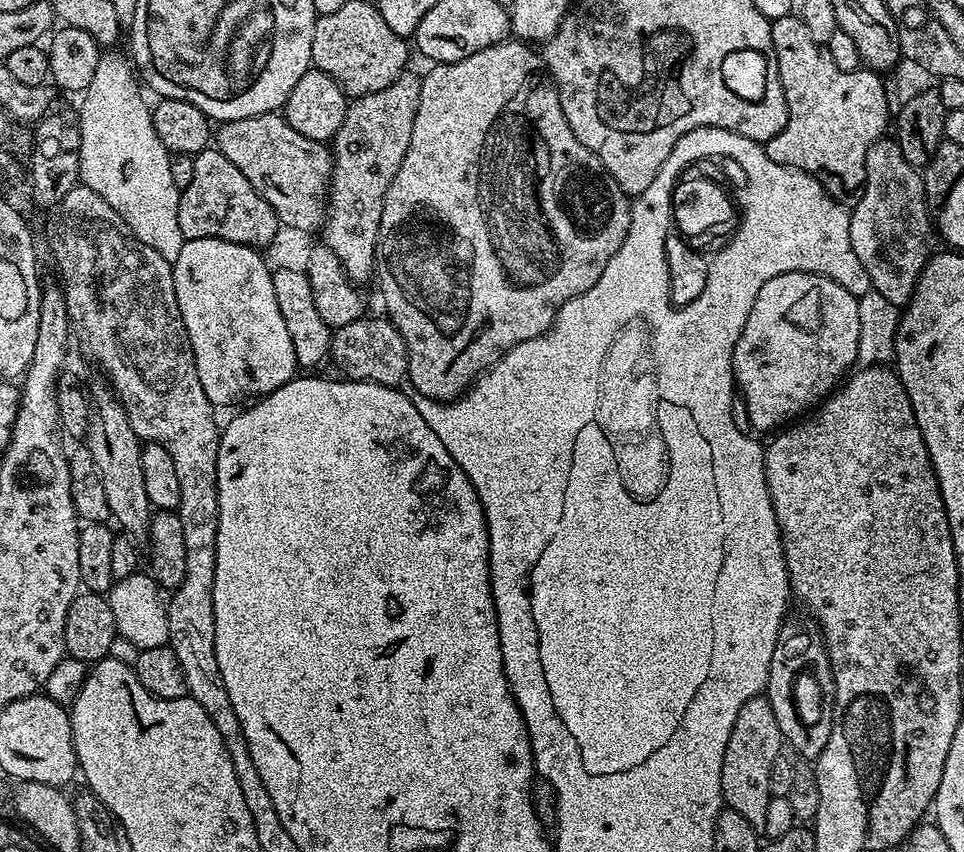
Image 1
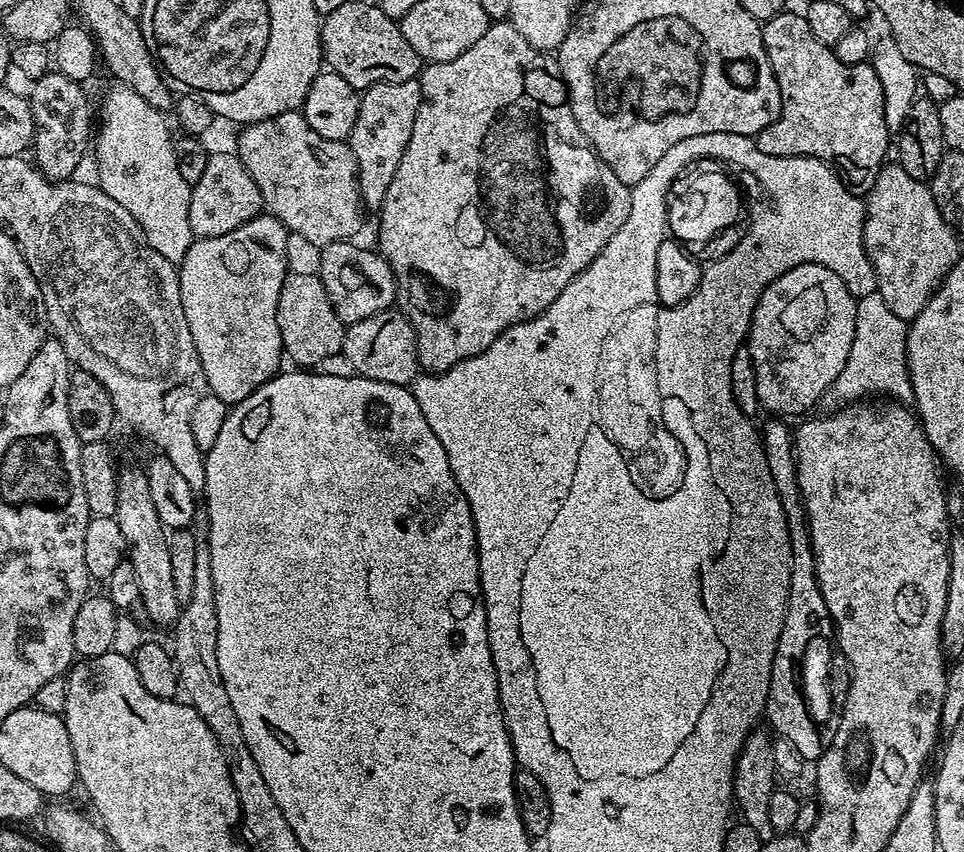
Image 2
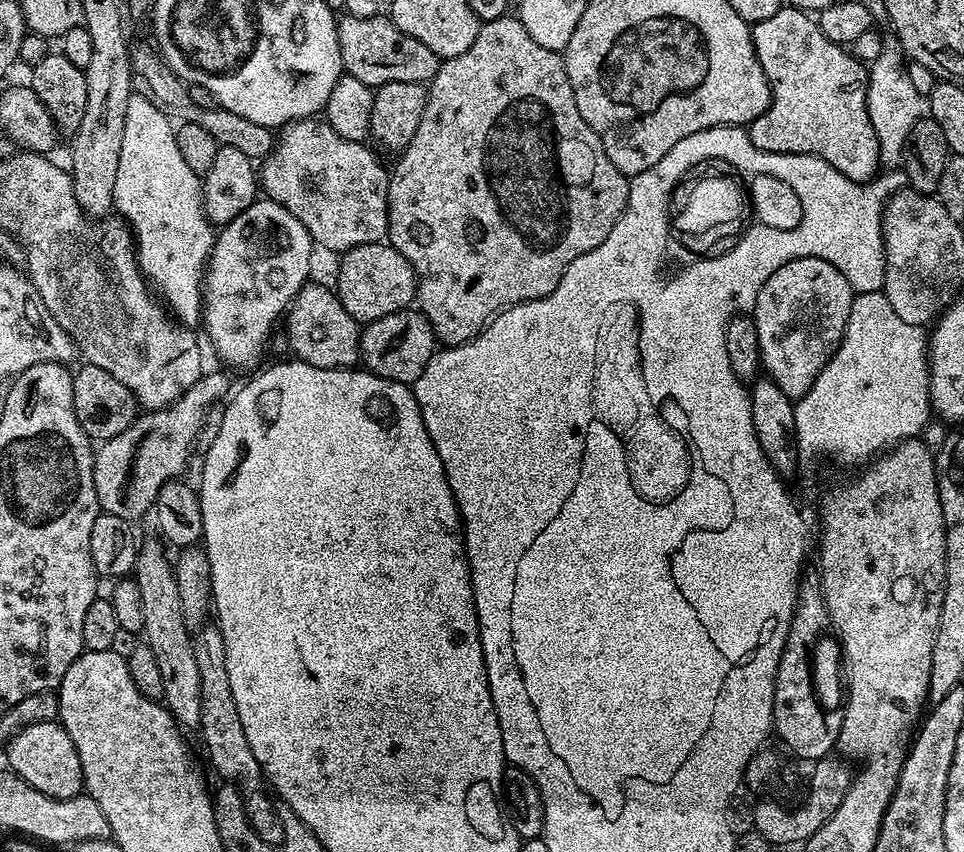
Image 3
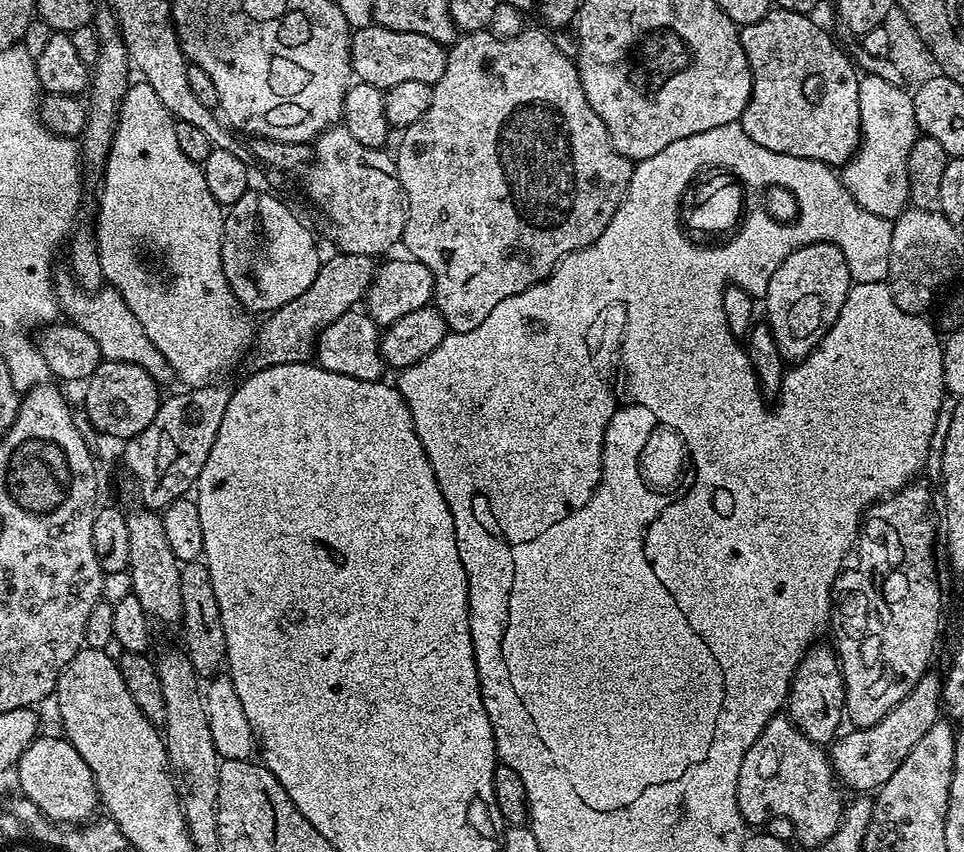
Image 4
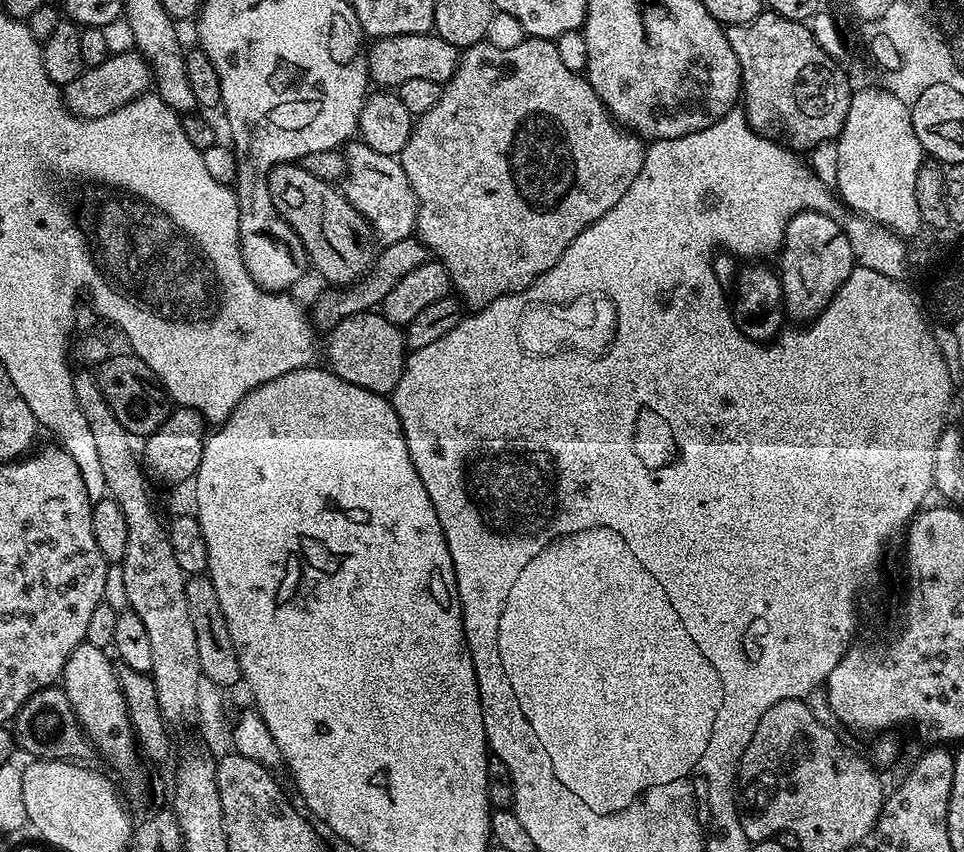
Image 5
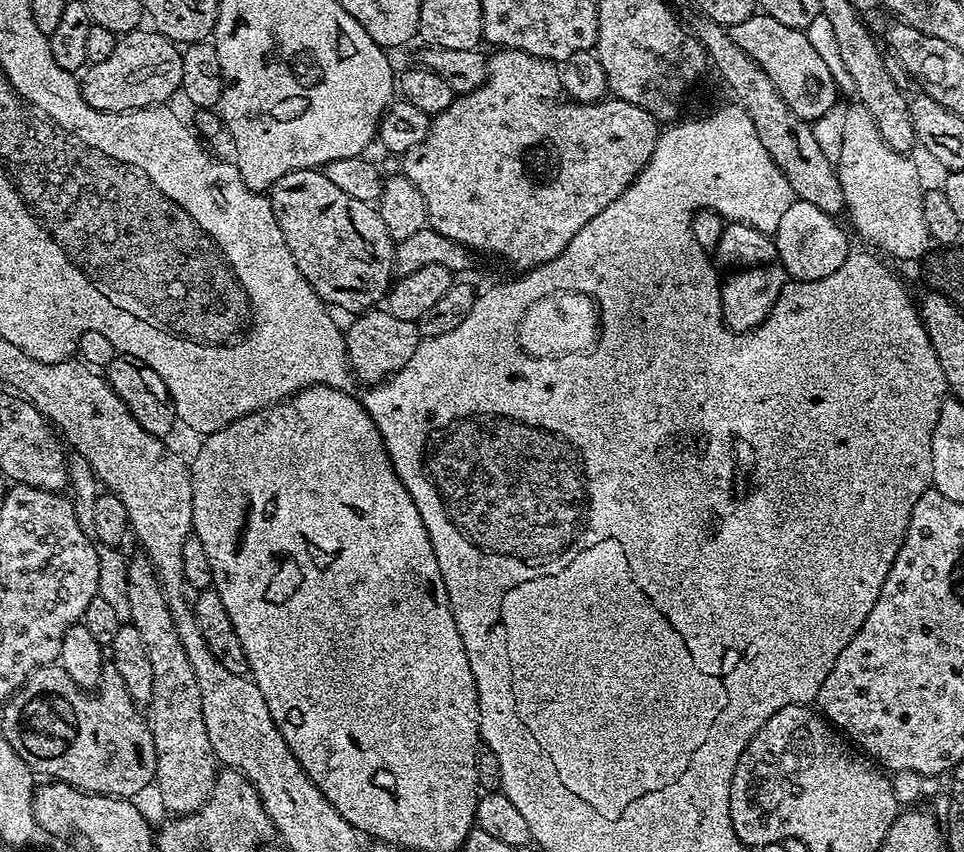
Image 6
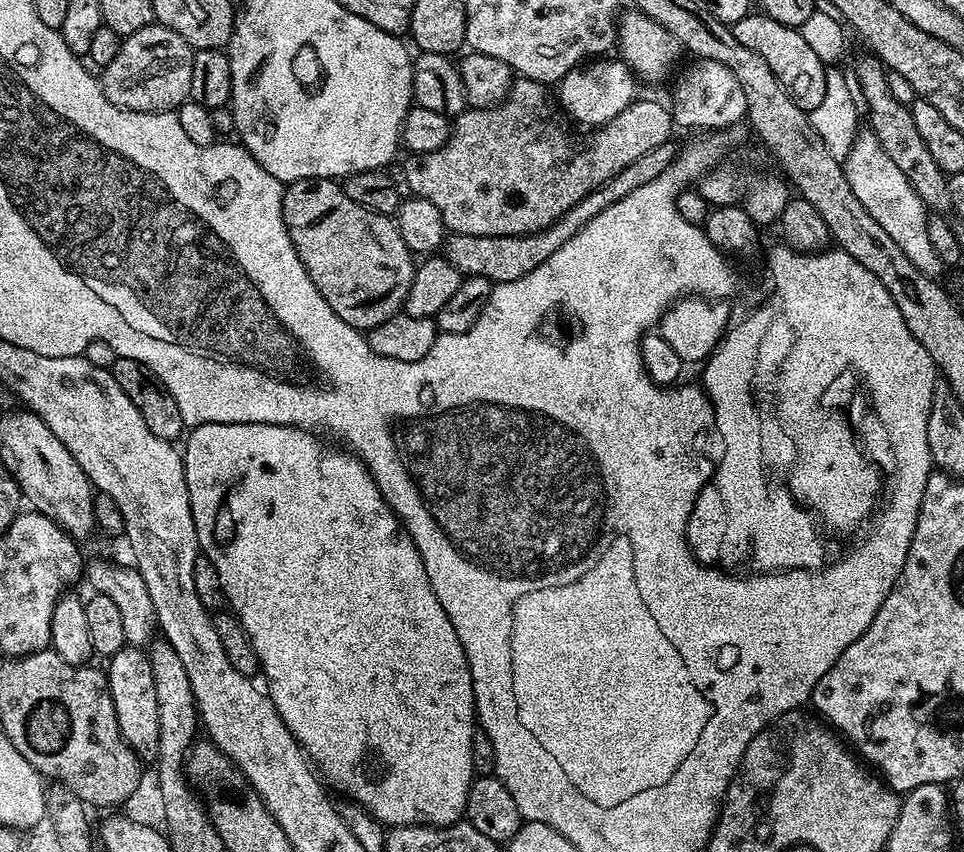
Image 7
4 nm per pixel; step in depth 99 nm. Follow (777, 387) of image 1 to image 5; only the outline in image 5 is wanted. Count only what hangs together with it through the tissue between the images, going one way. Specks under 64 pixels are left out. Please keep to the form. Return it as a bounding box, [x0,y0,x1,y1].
[778,212,854,322]

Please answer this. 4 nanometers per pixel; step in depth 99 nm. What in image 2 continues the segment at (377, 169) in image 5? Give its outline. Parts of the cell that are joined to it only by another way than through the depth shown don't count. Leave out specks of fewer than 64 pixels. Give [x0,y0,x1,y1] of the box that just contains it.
[234,111,360,246]

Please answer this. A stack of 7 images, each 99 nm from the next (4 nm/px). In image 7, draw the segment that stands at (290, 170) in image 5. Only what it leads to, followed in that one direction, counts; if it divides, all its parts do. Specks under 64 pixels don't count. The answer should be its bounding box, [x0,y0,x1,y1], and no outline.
[282,178,417,330]

